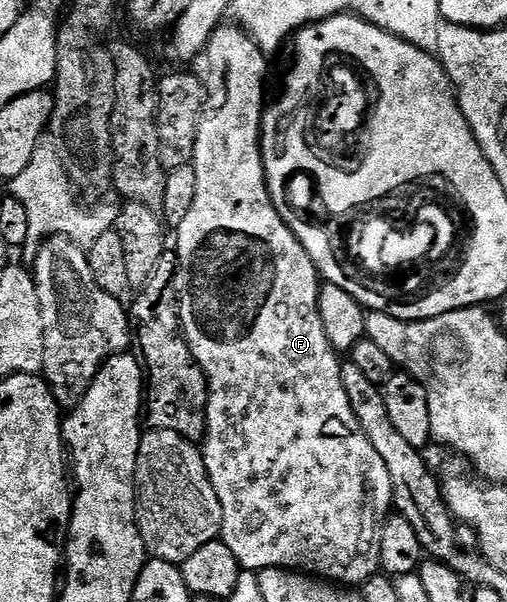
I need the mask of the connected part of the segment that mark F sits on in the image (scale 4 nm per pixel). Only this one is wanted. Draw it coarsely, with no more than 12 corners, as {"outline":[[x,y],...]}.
{"outline":[[218,27],[175,229],[220,538],[378,574],[394,510]]}

